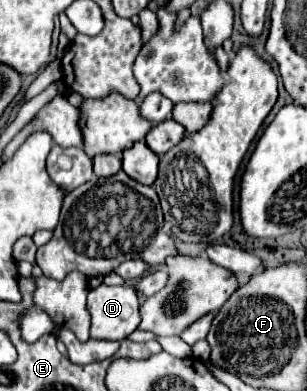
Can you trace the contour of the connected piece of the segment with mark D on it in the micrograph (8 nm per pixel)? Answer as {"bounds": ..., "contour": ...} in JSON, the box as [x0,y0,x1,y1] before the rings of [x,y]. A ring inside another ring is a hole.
{"bounds":[87,284,141,340],"contour":[[[101,284],[89,290],[87,310],[91,314],[91,338],[125,340],[141,322],[139,307],[133,286]]]}

